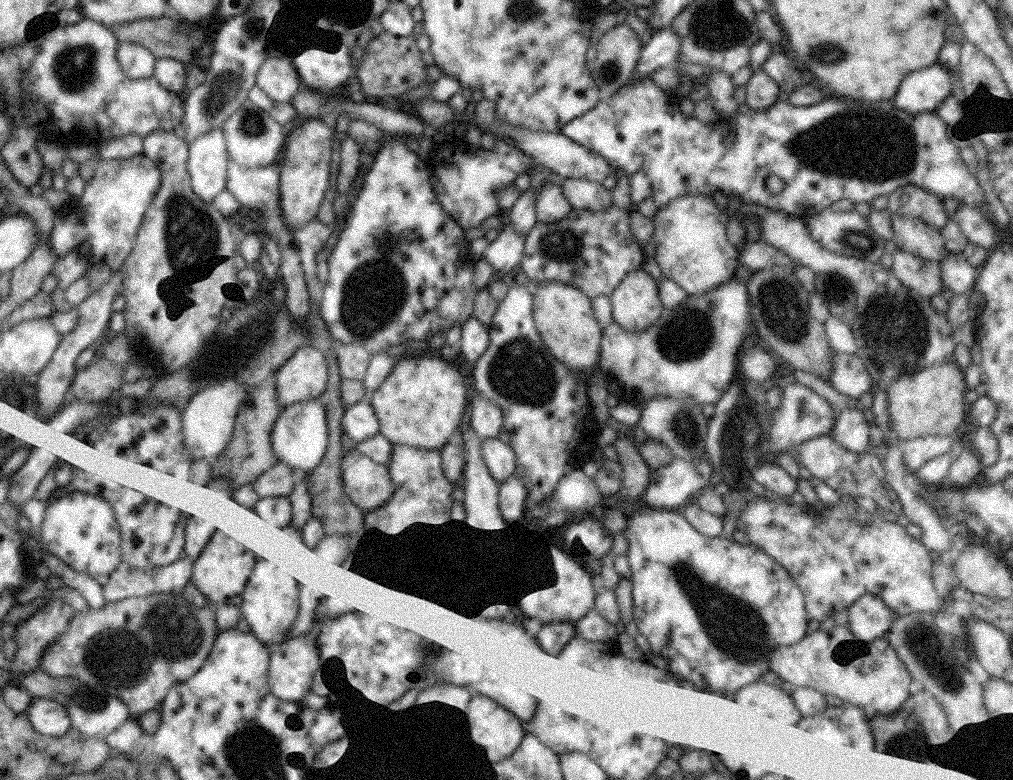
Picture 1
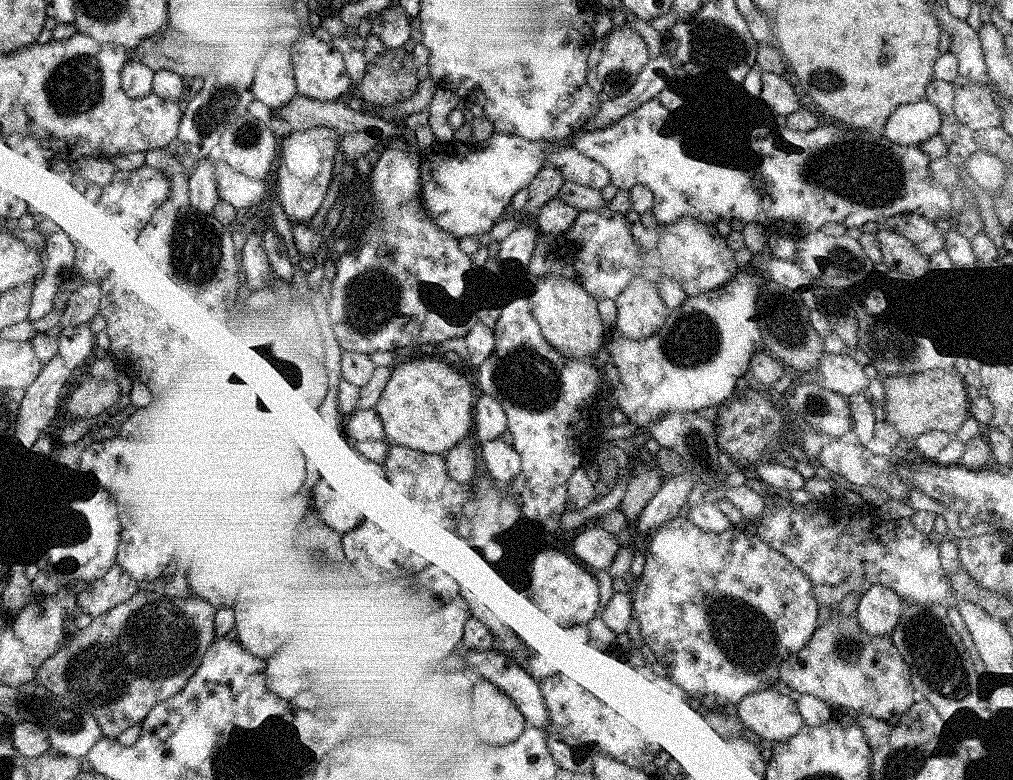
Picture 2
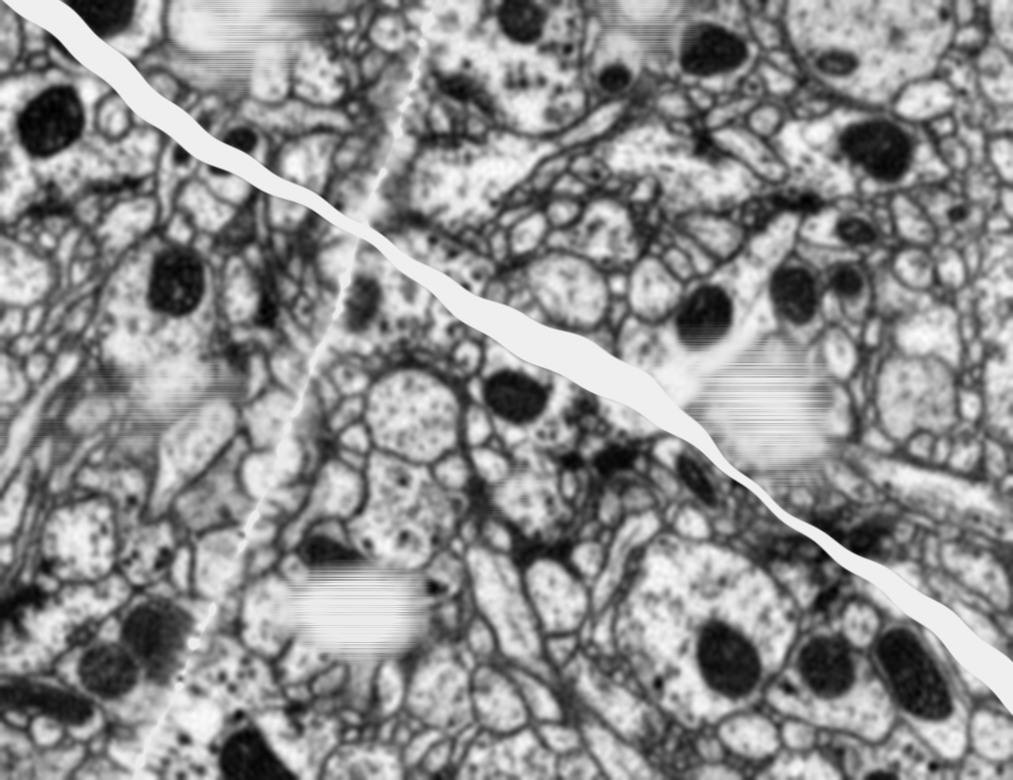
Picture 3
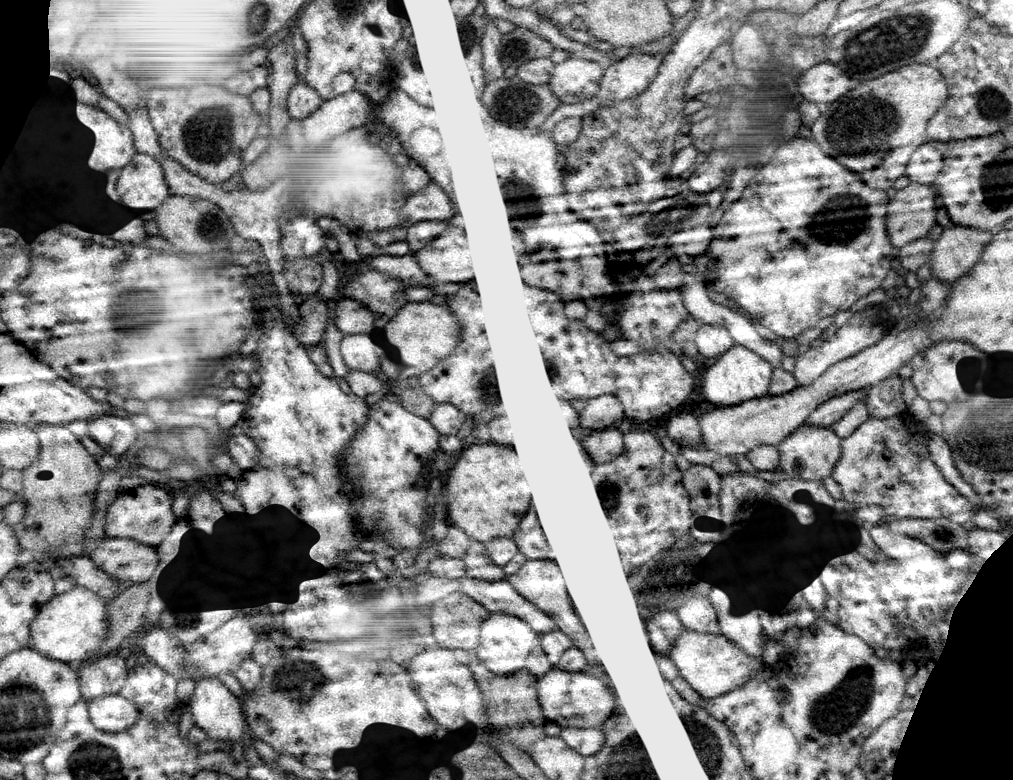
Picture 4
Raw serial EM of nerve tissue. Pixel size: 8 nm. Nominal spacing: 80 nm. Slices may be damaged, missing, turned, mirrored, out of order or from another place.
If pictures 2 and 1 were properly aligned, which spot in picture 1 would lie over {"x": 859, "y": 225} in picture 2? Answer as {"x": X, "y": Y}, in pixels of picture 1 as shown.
{"x": 868, "y": 198}

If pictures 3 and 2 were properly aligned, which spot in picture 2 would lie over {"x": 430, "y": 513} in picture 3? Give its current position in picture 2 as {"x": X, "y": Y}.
{"x": 443, "y": 501}

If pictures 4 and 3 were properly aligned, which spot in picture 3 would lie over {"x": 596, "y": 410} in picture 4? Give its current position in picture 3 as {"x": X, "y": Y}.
{"x": 491, "y": 454}

